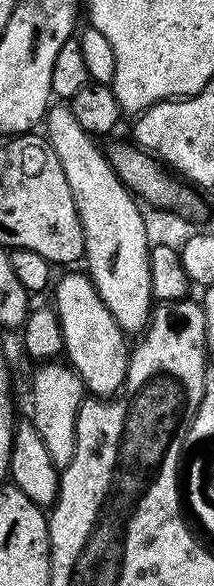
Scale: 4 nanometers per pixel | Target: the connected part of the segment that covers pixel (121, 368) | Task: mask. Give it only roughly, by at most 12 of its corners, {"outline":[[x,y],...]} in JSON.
{"outline":[[91,278],[54,284],[63,355],[93,397],[126,378],[130,340]]}

